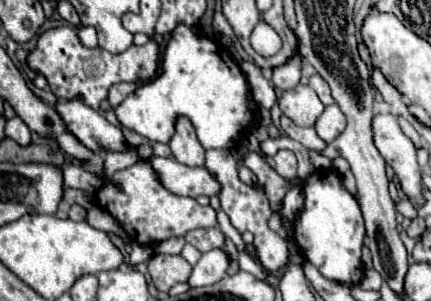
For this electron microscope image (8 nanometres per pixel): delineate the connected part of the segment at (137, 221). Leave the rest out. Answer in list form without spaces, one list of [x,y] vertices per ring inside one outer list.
[[[143,159],[127,169],[115,171],[115,175],[95,193],[95,201],[101,209],[119,221],[131,241],[147,247],[157,247],[161,241],[185,235],[197,227],[217,227],[213,207],[201,207],[193,197],[179,197],[169,193],[157,181],[151,165]]]

